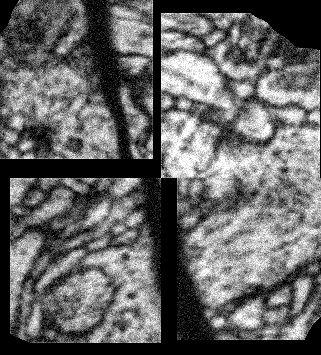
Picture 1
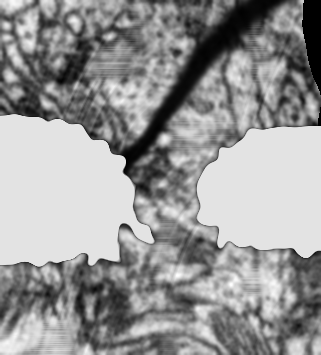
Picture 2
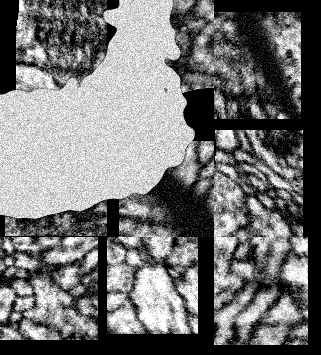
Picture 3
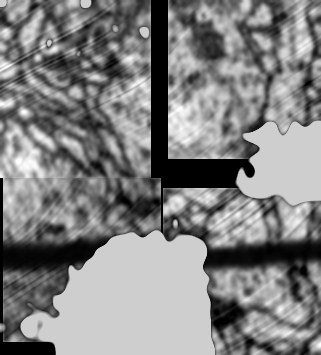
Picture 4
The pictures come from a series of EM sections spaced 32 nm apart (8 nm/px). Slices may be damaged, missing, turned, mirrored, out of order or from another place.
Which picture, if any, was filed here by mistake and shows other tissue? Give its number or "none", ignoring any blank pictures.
none

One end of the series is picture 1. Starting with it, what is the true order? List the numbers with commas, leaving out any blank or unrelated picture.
1, 4, 3, 2

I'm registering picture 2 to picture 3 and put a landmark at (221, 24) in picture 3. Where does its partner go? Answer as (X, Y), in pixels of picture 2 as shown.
(76, 85)

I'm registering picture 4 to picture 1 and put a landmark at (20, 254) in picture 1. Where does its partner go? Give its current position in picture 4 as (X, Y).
(0, 69)

